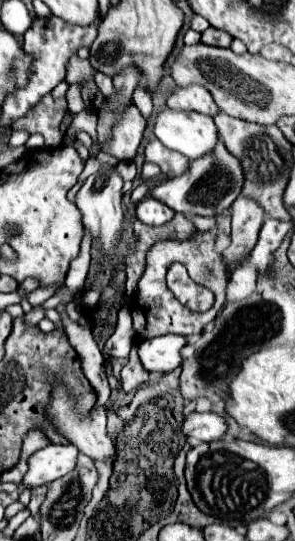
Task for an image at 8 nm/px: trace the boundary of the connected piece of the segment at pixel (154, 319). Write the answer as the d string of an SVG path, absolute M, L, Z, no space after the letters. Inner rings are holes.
M199 232L191 240L161 240L155 242L149 252L147 252L147 268L137 284L135 296L129 300L131 316L133 316L133 330L135 330L135 342L143 342L155 336L163 334L181 334L181 336L191 336L191 334L201 334L205 324L209 324L217 312L225 304L225 288L227 288L227 266L223 264L223 254L215 250L215 236L211 232ZM173 262L181 262L187 266L189 276L209 288L215 294L215 304L209 312L191 312L187 306L183 306L173 292L167 288L165 276L167 270ZM207 270L211 276L207 276Z

